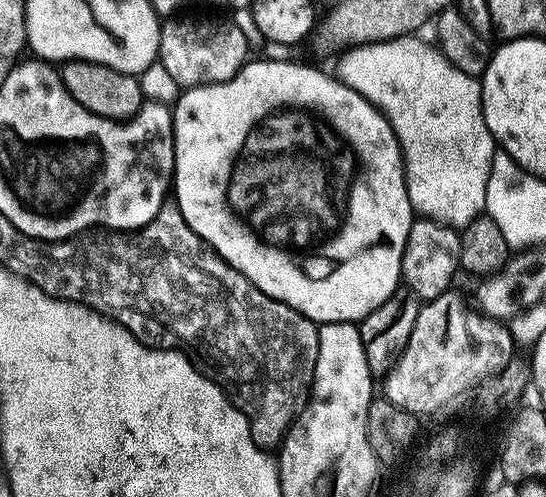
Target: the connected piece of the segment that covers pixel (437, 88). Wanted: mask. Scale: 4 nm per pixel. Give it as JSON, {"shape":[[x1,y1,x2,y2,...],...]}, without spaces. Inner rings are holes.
{"shape":[[406,36,404,38,392,38,386,42,369,42,365,46,354,46,342,53,336,59,337,71,336,77,344,86,349,86,355,92,359,92,366,100,380,110,381,114,389,122,393,129,393,135,397,137,397,144,401,149,401,161,405,168,405,187,409,193,409,199,413,205,414,211,422,219,441,222,445,226,454,228,463,228,471,220,475,220,485,209,485,197,487,196,487,180,491,172,493,155,495,153,495,143,493,134,487,128,487,120,481,111,481,84,480,81,455,68,444,56,441,55,440,49,436,45,424,42,421,36]]}

